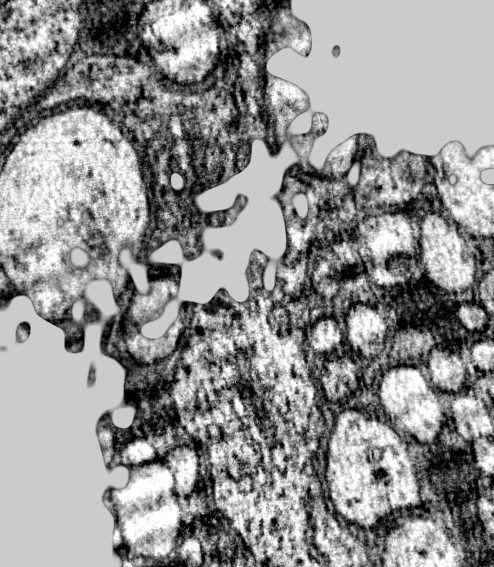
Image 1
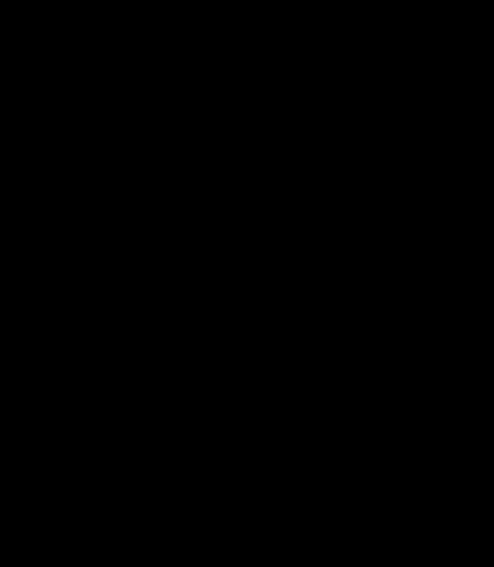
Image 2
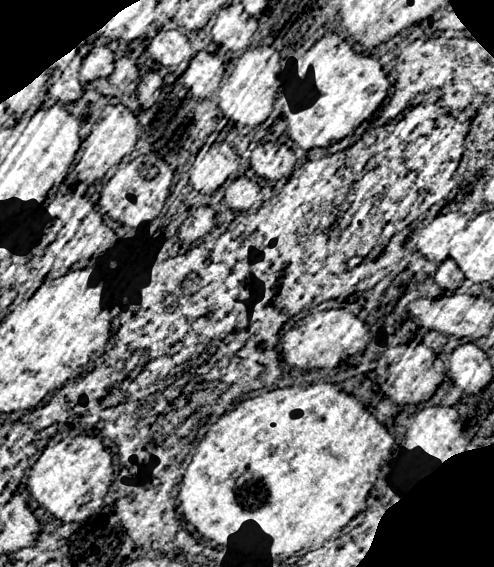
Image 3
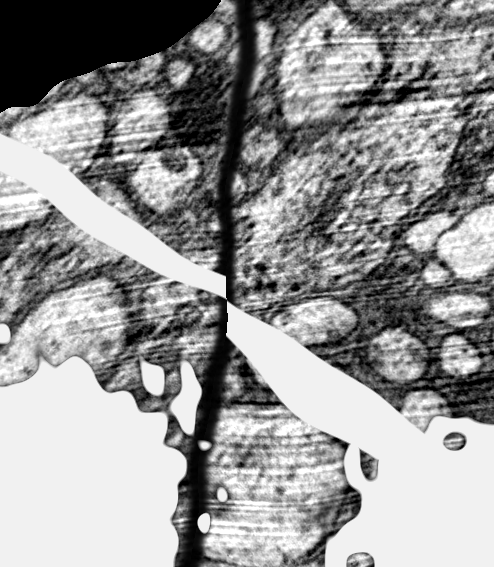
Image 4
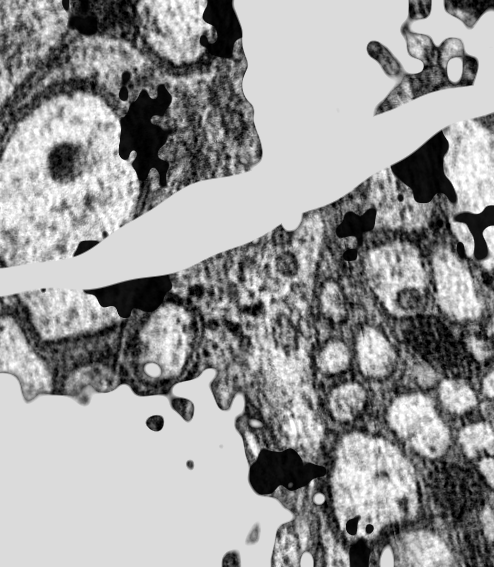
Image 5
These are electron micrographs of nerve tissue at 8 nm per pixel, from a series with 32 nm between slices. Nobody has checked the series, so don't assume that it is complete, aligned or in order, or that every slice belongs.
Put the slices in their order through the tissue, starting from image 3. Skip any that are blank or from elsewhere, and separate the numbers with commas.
3, 5, 4, 1

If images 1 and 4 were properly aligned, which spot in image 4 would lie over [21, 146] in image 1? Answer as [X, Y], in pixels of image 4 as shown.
[224, 557]

